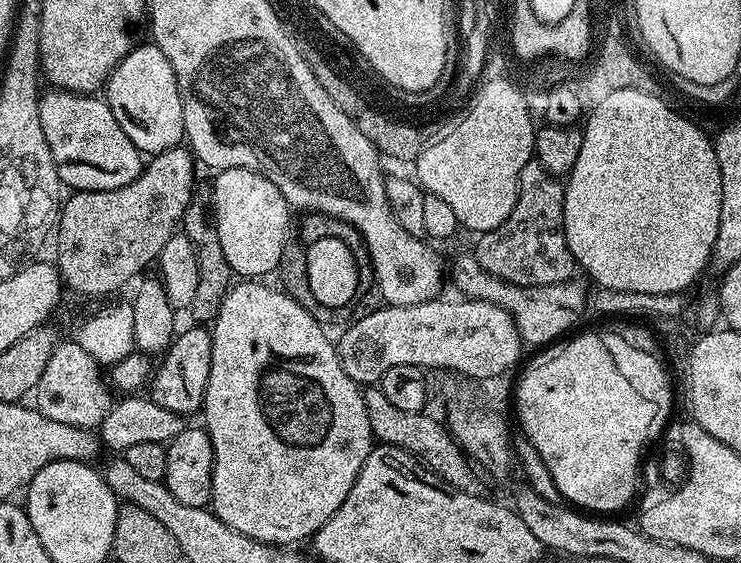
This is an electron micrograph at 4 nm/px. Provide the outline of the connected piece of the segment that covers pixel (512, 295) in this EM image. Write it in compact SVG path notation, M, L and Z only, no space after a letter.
M475 255L460 256L450 264L450 280L461 288L463 295L470 300L485 300L501 307L510 318L525 345L540 344L536 346L547 346L559 341L565 335L564 332L571 324L580 320L580 315L585 315L588 307L589 289L584 289L576 278L554 282L546 286L518 286L506 282L502 278L494 278L477 262Z

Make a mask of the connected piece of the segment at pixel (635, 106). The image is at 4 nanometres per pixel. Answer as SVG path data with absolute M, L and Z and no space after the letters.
M638 89L614 90L591 109L593 112L589 114L588 121L587 116L583 121L582 150L578 150L578 162L574 162L564 184L564 233L579 271L584 271L593 280L593 285L615 292L632 290L634 294L680 294L685 291L683 288L690 287L699 278L708 260L710 264L713 259L722 214L722 174L716 157L716 145L698 125L679 116L665 100Z

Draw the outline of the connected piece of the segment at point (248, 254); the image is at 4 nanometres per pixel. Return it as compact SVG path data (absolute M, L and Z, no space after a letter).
M222 168L215 176L210 211L218 230L218 242L222 242L222 251L226 254L226 262L230 262L233 273L240 278L264 278L267 272L275 273L280 266L282 250L290 242L290 205L282 190L278 190L270 178L245 168Z

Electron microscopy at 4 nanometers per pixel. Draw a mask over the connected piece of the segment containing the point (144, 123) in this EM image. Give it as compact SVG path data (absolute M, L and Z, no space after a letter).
M137 43L131 52L124 55L120 65L108 75L106 99L114 118L118 118L118 126L126 130L126 138L130 138L141 153L164 152L177 147L185 139L178 82L166 54L162 54L156 44Z

